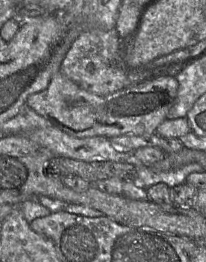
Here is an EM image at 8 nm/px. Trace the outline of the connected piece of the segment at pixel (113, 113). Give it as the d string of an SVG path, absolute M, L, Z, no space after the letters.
M59 70L51 77L46 89L27 98L26 105L51 125L76 138L151 135L167 119L167 113L177 97L178 85L175 76L160 74L150 81L100 96L84 90Z

